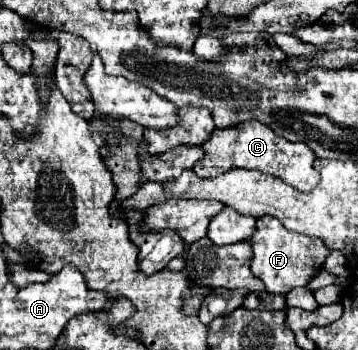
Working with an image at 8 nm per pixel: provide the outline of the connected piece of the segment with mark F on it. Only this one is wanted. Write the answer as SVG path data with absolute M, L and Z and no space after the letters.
M269 215L257 219L257 229L249 241L255 253L251 261L251 271L265 283L265 291L269 293L285 295L293 287L307 287L307 283L319 275L325 257L329 255L329 249L325 249L325 243L321 239L287 231L281 221Z

